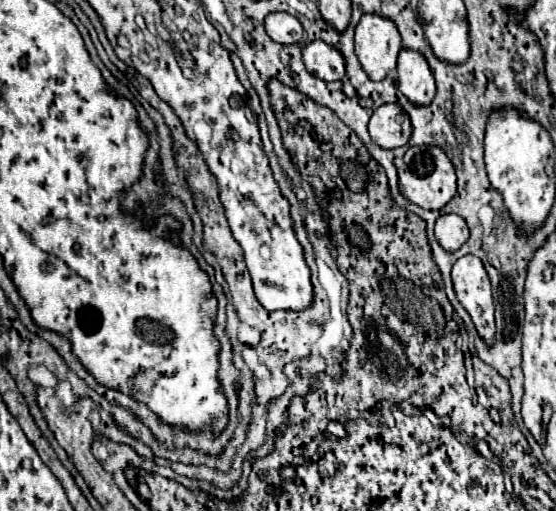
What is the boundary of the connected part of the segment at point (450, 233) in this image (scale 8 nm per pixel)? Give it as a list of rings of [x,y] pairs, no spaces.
[[[445,214],[445,216],[439,216],[435,222],[435,238],[443,250],[455,252],[467,242],[469,228],[461,216]]]

